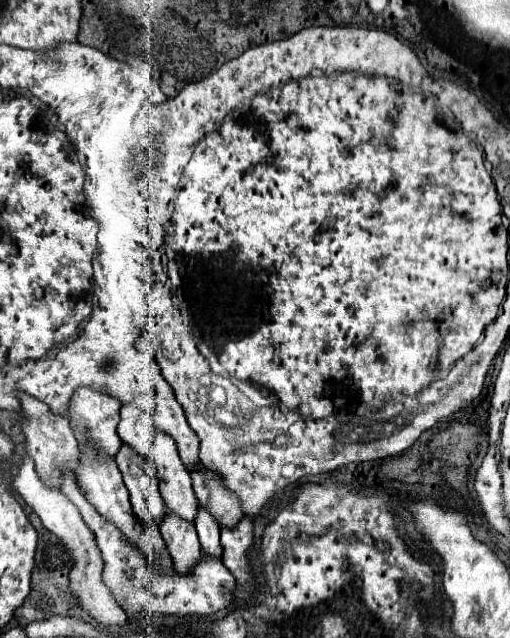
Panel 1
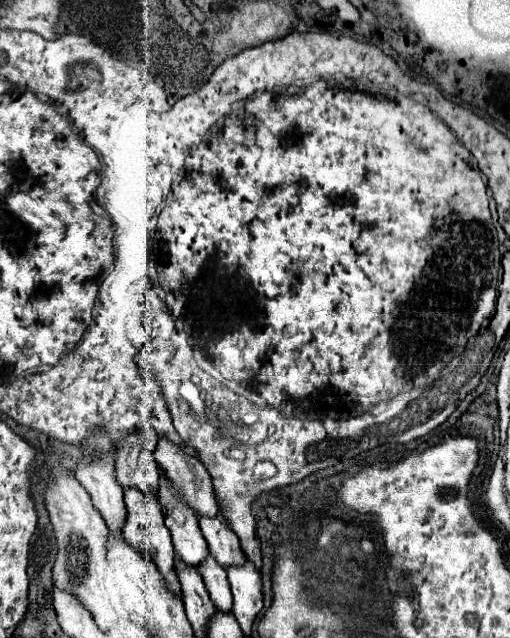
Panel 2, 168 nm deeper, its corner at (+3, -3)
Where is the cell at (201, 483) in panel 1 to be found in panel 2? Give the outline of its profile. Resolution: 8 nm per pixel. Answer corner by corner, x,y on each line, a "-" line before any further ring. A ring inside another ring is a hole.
220,515
200,517
200,529
208,543
208,549
220,565
230,567
230,563
244,563
240,539
230,529
230,525
224,519
220,519

